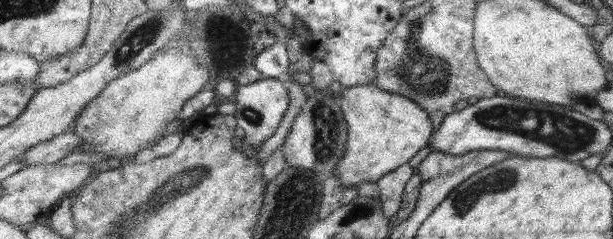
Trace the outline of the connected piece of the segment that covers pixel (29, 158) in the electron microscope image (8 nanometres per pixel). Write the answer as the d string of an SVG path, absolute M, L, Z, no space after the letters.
M72 128L67 129L62 134L53 136L50 140L36 143L21 154L21 160L32 166L33 164L50 164L58 162L66 155L71 154L81 144L81 138Z

